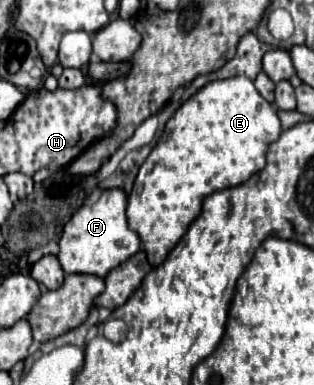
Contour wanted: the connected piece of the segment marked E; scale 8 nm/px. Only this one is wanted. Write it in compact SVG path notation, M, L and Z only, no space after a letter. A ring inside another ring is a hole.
M246 76L214 80L200 88L176 110L176 114L166 124L164 136L140 166L134 188L128 196L128 224L134 232L138 232L152 266L160 266L166 260L168 252L178 244L188 226L200 214L202 200L206 196L238 186L266 166L266 150L278 140L280 132L282 128L276 110L260 96L260 92L254 88L254 82Z

